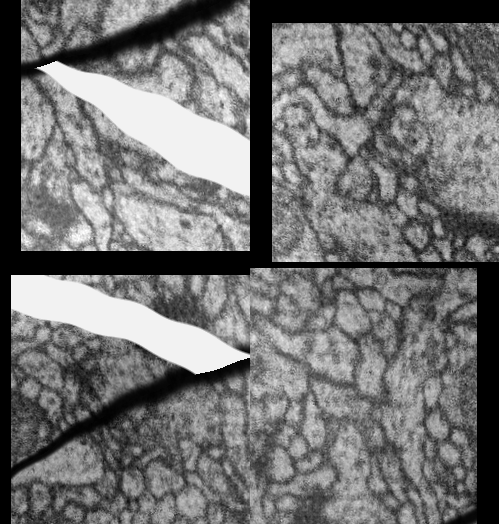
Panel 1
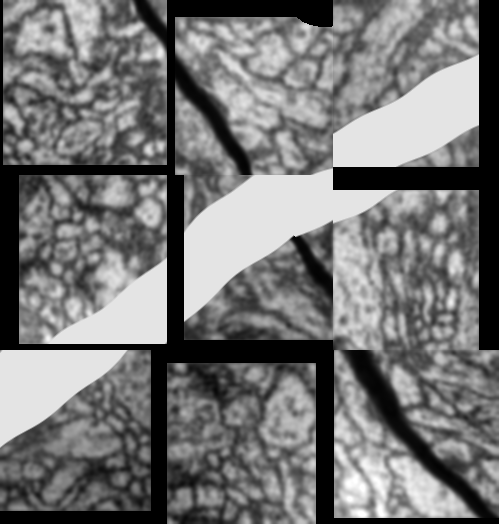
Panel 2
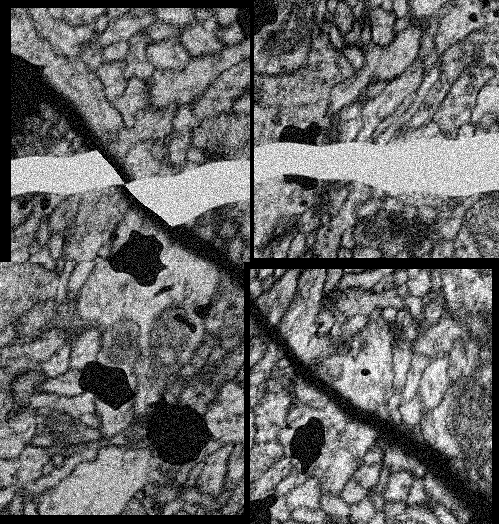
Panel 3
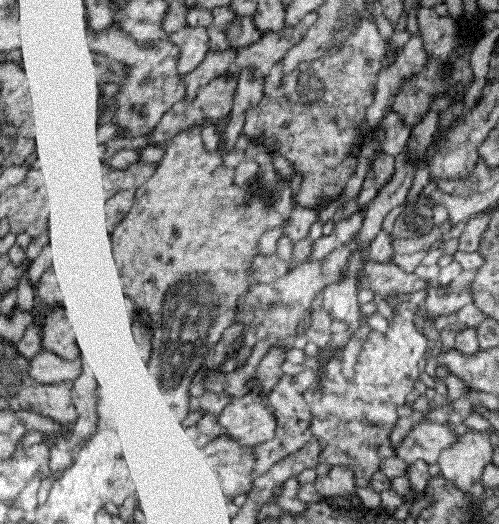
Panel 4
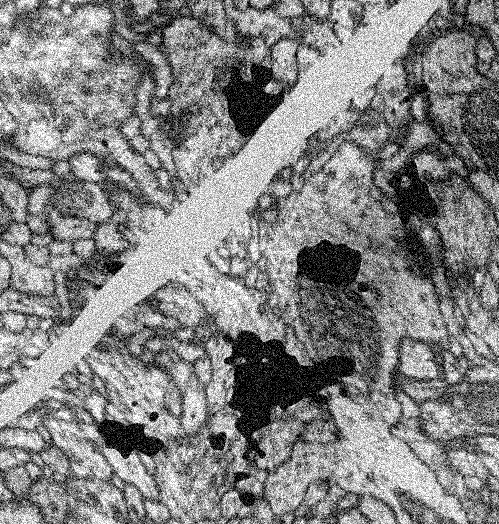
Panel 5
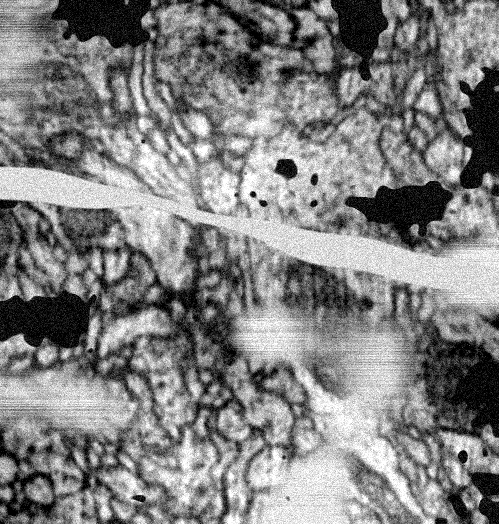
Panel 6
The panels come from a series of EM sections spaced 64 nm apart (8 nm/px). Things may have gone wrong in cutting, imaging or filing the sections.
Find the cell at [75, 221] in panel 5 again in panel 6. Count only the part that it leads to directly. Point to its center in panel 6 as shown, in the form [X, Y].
[77, 263]

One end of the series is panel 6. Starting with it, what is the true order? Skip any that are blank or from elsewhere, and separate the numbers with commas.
6, 5, 4, 3, 2, 1

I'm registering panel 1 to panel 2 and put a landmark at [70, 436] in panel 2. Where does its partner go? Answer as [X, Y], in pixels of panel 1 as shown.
[65, 452]

